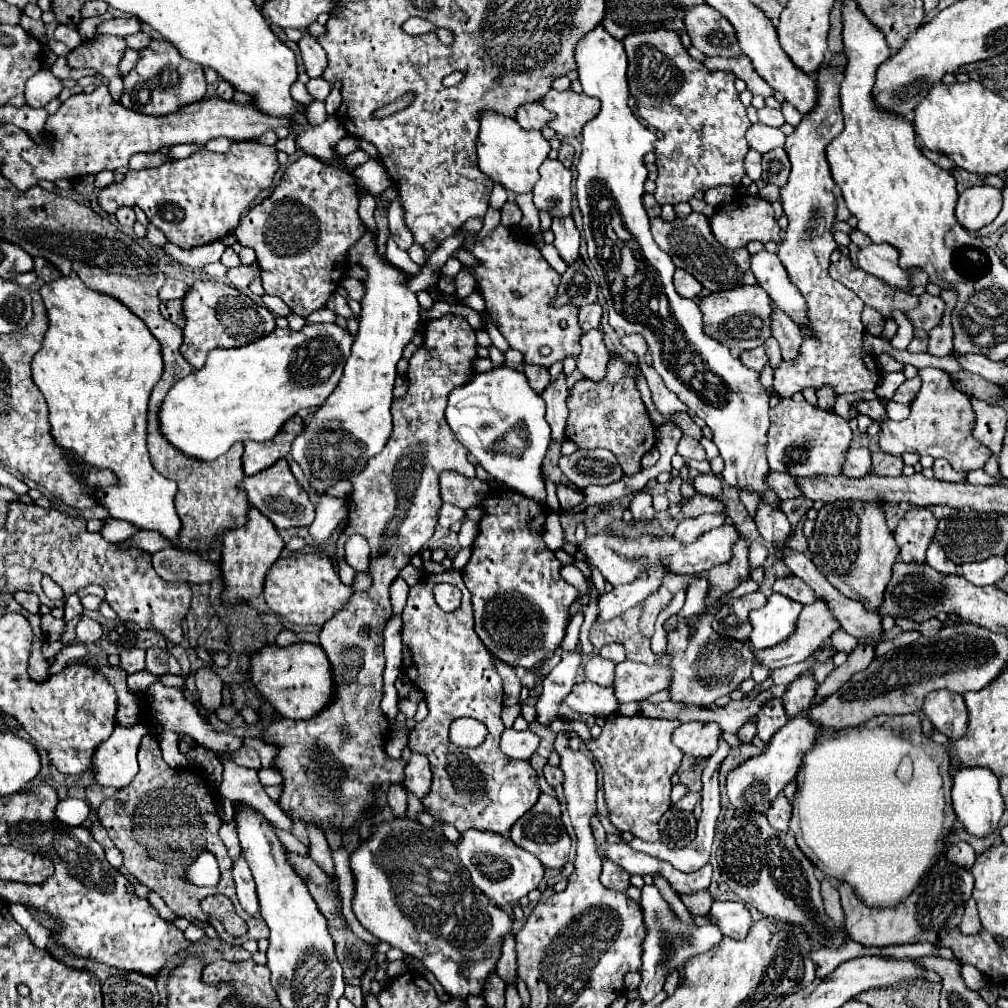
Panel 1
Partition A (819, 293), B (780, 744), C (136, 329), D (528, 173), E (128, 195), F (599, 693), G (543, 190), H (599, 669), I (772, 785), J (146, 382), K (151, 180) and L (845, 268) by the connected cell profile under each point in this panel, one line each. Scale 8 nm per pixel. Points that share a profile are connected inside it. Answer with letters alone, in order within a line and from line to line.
A
B I
C J
D
E K
F
G
H
L

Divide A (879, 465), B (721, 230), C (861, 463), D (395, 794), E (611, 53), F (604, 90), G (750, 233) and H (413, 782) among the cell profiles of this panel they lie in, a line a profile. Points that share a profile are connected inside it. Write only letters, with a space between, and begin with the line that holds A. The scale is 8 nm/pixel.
A
B G
C
D
E F
H

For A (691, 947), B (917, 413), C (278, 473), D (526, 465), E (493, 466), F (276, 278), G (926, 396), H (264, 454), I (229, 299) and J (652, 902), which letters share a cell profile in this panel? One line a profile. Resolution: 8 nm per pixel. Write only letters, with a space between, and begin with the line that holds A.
A J
B G
C
D E
F
H
I

